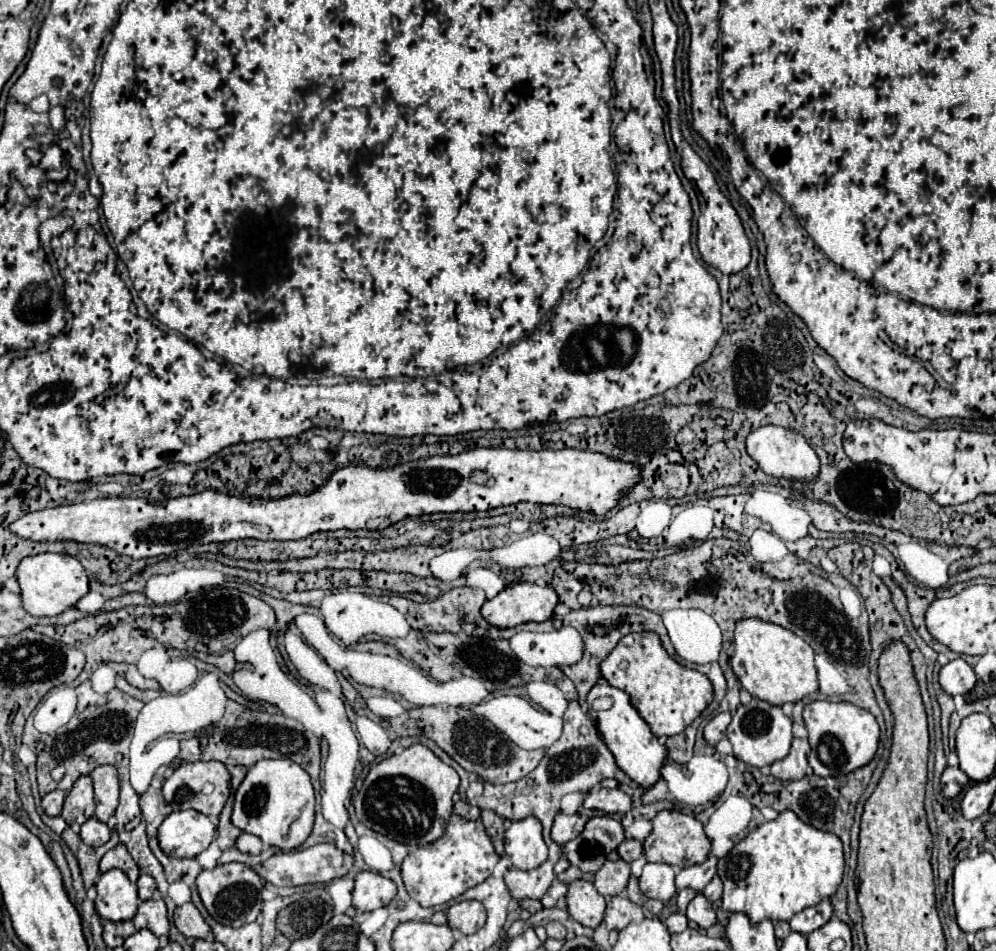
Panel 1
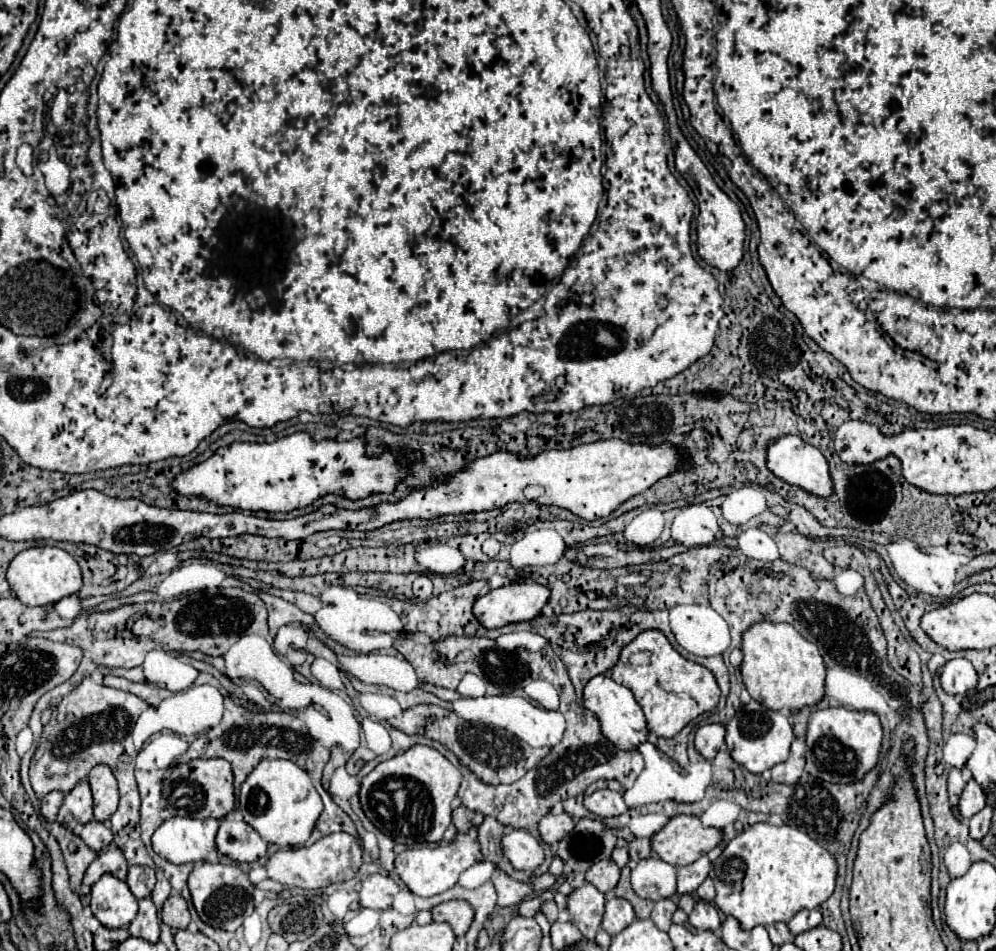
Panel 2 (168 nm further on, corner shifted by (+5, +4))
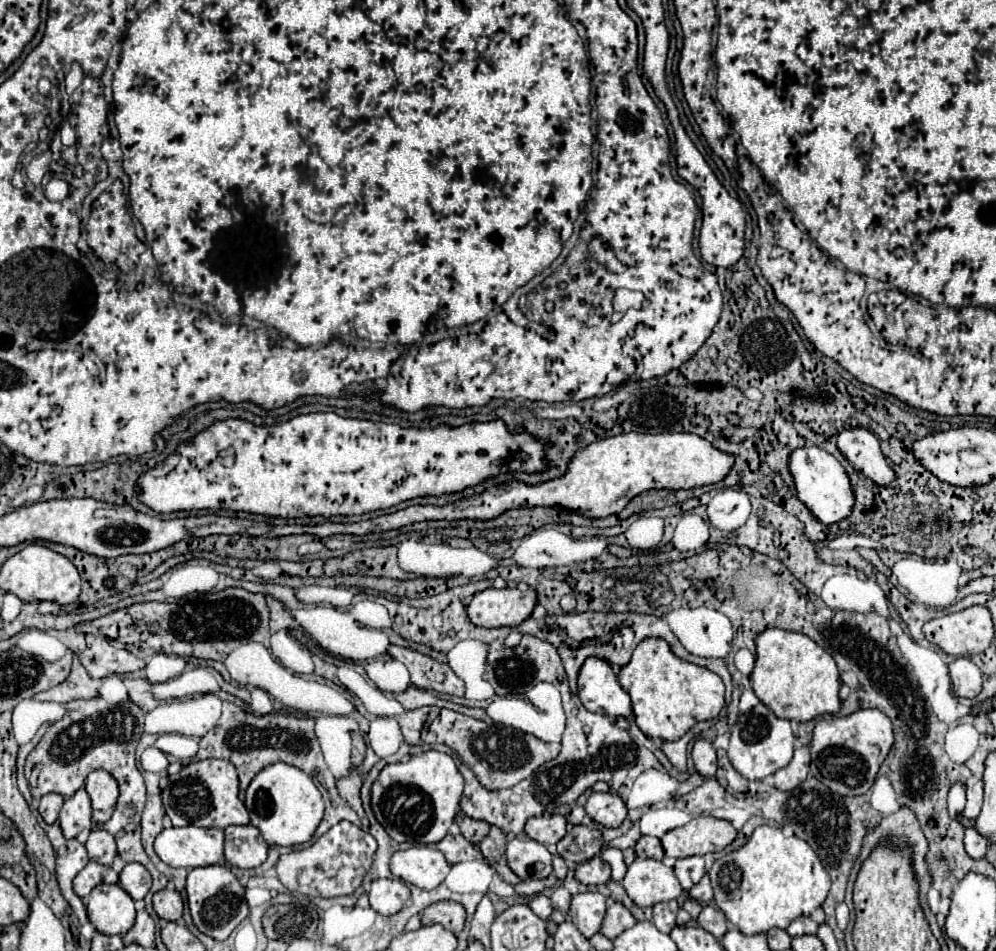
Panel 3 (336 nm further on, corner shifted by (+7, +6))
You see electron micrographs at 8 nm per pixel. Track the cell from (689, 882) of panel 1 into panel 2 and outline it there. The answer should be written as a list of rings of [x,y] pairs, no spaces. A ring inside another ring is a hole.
[[[701,856],[689,866],[677,868],[677,894],[693,894],[701,882],[707,878],[711,870],[711,862],[707,856]]]

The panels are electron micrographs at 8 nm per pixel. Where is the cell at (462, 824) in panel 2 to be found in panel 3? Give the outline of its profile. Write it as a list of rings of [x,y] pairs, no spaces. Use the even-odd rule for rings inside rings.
[[[463,814],[457,816],[457,824],[459,824],[459,828],[461,828],[461,834],[463,834],[469,842],[473,842],[473,844],[479,844],[479,842],[489,834],[489,828],[491,828],[489,824],[481,822],[481,820],[467,818],[467,816],[463,816]]]

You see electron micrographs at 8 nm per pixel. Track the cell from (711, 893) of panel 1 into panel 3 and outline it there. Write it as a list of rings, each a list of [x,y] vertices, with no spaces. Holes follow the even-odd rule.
[[[705,874],[705,876],[701,878],[701,882],[697,882],[697,884],[689,890],[689,896],[691,896],[693,900],[697,900],[699,904],[707,904],[707,902],[713,900],[713,888],[711,888],[711,884],[709,884],[709,874]]]

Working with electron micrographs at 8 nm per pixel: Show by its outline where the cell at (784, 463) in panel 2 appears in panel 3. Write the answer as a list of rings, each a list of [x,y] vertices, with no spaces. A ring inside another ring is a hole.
[[[817,446],[801,448],[791,454],[789,468],[795,478],[797,496],[811,510],[815,520],[819,520],[821,524],[835,524],[845,520],[851,514],[855,504],[855,494],[853,494],[847,470],[841,466],[841,462],[835,456],[831,456],[829,452]]]

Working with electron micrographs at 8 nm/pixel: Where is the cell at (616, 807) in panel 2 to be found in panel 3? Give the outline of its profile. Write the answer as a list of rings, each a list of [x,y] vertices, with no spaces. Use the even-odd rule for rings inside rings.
[[[593,792],[585,804],[585,812],[591,820],[605,828],[617,828],[627,816],[625,802],[613,792]]]

